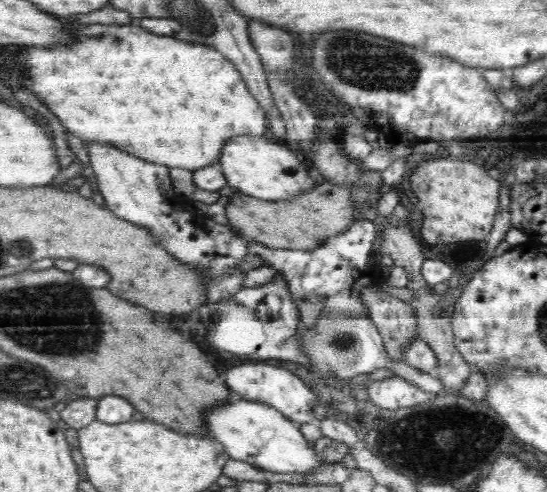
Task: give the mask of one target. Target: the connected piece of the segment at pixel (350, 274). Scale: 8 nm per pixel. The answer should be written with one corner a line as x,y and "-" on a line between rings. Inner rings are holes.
357,219
355,221
355,223
353,223
353,225
349,226
347,230
344,231
344,233
341,234
337,234
335,235
335,237
331,237
328,239
327,242
324,243
324,245
321,246
317,246
315,249
313,250
282,250
282,249
277,249
277,248
271,248
271,247
267,247
266,245
264,245
263,243
257,243
256,241
252,241
249,239
244,239
244,237
242,237
242,235
240,235
240,233
238,233
238,231
236,231
236,229
233,229
233,232
235,232
235,234
237,234
237,236
241,236
241,238
243,238
243,240
245,240
245,245
249,246
249,252
251,254
257,254
259,256
261,256
261,258
263,258
263,263
265,263
265,265
269,265
271,266
271,268
275,269
275,271
279,274
281,274
281,278
284,279
284,281
286,282
286,287
289,289
289,291
292,293
292,296
294,297
294,299
311,299
311,297
318,297
318,299
322,299
322,311
324,311
324,313
326,313
326,315
344,315
344,317
354,317
355,319
363,319
363,317
368,317
369,316
369,308
365,307
365,304
363,304
363,300
361,300
361,291
365,290
366,288
369,288
370,286
375,286
375,285
381,285
381,283
383,283
384,281
384,277
381,276
381,268
377,267
375,264
373,264
373,262
371,262
371,255
373,255
373,241
375,241
375,224
371,223
370,221
367,220
359,220

